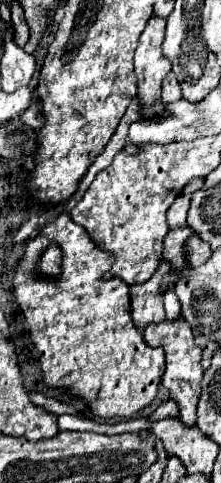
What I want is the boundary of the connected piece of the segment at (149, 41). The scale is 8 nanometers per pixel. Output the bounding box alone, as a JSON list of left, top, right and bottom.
[134,17,170,119]

